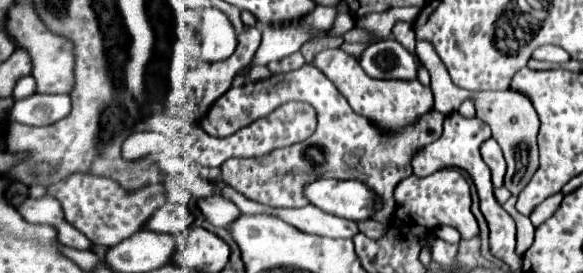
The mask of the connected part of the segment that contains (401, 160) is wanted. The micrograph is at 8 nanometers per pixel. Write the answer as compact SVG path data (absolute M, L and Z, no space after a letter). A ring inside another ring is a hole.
M304 64L302 68L286 74L274 74L260 82L248 82L244 86L230 88L212 104L212 108L208 108L200 126L211 136L226 137L253 121L266 117L276 110L276 106L286 104L288 100L302 100L314 106L318 114L316 132L310 138L306 138L304 144L292 144L290 148L272 150L270 154L264 154L260 158L226 160L226 164L220 168L224 170L224 182L240 194L244 194L246 198L256 200L260 204L274 208L298 208L308 204L304 188L318 178L362 180L364 184L370 184L374 192L382 192L382 196L386 196L386 208L382 208L382 212L378 212L374 220L390 224L396 208L392 192L398 180L412 174L410 160L414 156L414 150L438 140L438 136L442 134L444 116L436 110L430 110L410 128L386 134L378 126L374 126L366 116L356 114L350 108L348 100L338 92L338 88L334 88L334 84L314 64ZM238 168L240 172L246 172L248 178L238 178ZM278 174L282 174L282 178L276 178Z

